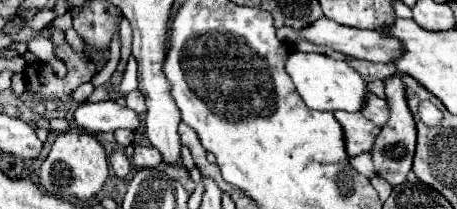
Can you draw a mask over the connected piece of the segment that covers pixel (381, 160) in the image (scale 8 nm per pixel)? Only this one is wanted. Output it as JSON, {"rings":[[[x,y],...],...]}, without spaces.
{"rings":[[[393,74],[385,80],[385,100],[387,100],[387,106],[389,106],[389,120],[381,128],[379,138],[375,138],[375,144],[371,148],[371,156],[373,156],[373,164],[375,164],[377,174],[381,178],[385,178],[391,186],[397,186],[397,184],[403,184],[407,174],[411,172],[413,154],[415,154],[415,138],[417,138],[415,122],[413,122],[413,116],[409,112],[407,100],[405,100],[403,82],[397,74]]]}

